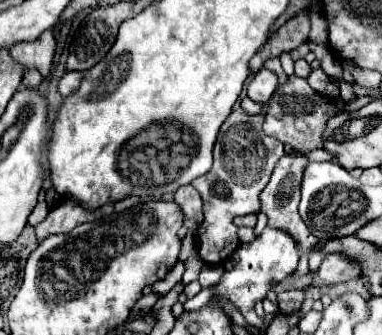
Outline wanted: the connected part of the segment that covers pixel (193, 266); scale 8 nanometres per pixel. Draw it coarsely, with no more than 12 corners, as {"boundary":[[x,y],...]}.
{"boundary":[[198,255],[185,263],[182,283],[187,285],[198,279],[204,262]]}

